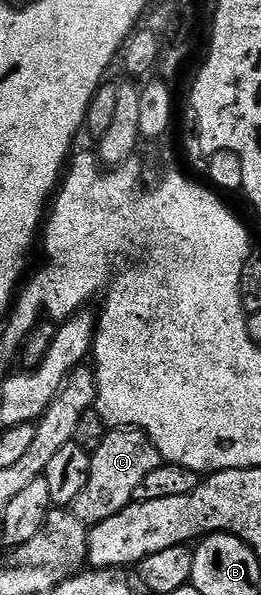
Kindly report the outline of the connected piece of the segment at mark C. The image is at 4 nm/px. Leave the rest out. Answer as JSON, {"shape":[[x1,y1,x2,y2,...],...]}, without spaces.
{"shape":[[114,428,105,433,99,448,92,453,90,480,84,493,72,505,72,511,85,525,93,526,117,515,135,499,137,489,154,468,162,465,158,448,144,431]]}

